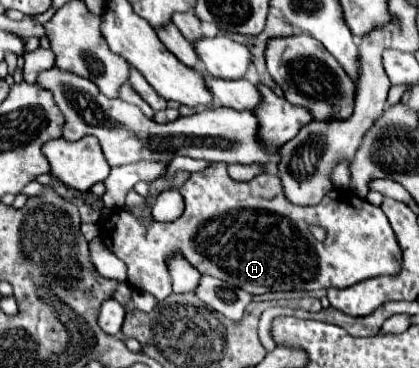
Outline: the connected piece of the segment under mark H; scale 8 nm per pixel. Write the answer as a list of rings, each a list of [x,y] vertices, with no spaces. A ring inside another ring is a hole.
[[[216,162],[202,172],[194,172],[180,188],[180,194],[184,194],[186,210],[174,222],[154,222],[150,228],[144,228],[132,214],[112,212],[100,224],[102,242],[128,266],[130,286],[150,292],[156,300],[162,300],[172,292],[172,278],[166,268],[166,260],[174,252],[182,254],[200,274],[220,278],[250,294],[266,294],[272,290],[342,290],[374,276],[398,274],[400,270],[400,246],[386,214],[378,206],[372,206],[364,198],[356,196],[352,190],[334,188],[316,206],[296,206],[284,196],[282,184],[274,174],[258,174],[250,182],[234,182],[226,172],[226,164]],[[308,224],[324,226],[328,232],[326,240],[312,240]]]

